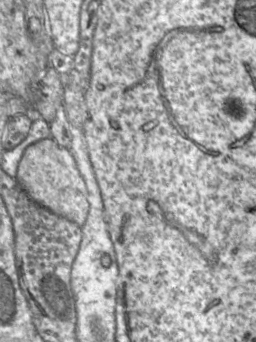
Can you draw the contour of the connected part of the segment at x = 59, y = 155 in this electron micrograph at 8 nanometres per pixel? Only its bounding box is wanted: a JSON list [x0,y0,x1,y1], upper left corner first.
[16,138,89,228]

